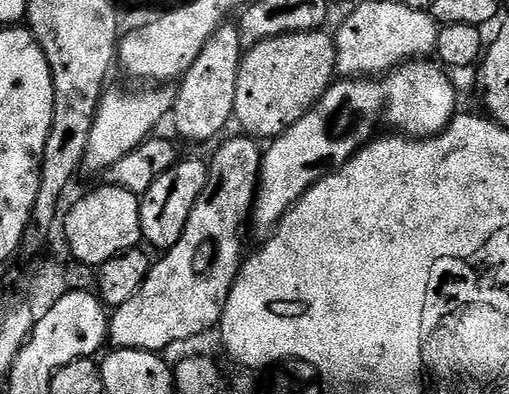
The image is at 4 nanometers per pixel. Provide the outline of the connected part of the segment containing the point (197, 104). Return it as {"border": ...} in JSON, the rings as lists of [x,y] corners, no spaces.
{"border":[[[225,22],[220,25],[210,42],[206,42],[206,46],[202,48],[202,54],[198,54],[194,66],[190,66],[190,70],[184,73],[178,84],[180,89],[175,89],[170,120],[171,123],[176,123],[176,132],[184,140],[212,140],[228,123],[233,123],[234,90],[238,90],[238,70],[246,49],[240,41],[239,27],[231,23]]]}

